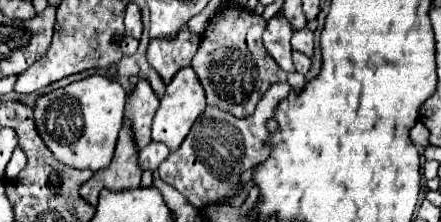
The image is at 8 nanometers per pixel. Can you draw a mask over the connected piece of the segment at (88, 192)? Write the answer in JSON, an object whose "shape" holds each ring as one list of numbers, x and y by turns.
{"shape":[[126,118,120,130,120,138,118,138,116,152,114,152,110,166,94,172,94,176,86,184,82,184,80,194,88,204,96,206,98,192,102,188,110,188,110,190,136,188,140,186,140,178,142,178,142,168,138,164,138,148,134,142,132,124]]}

